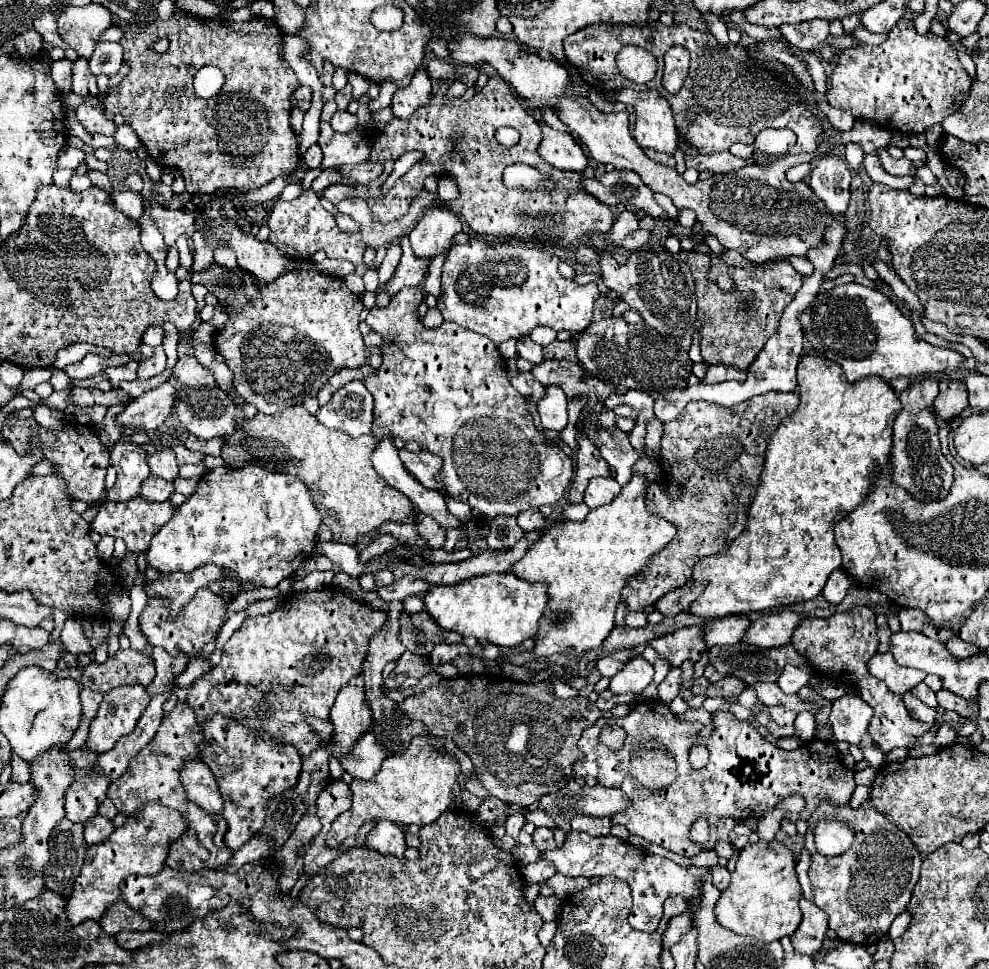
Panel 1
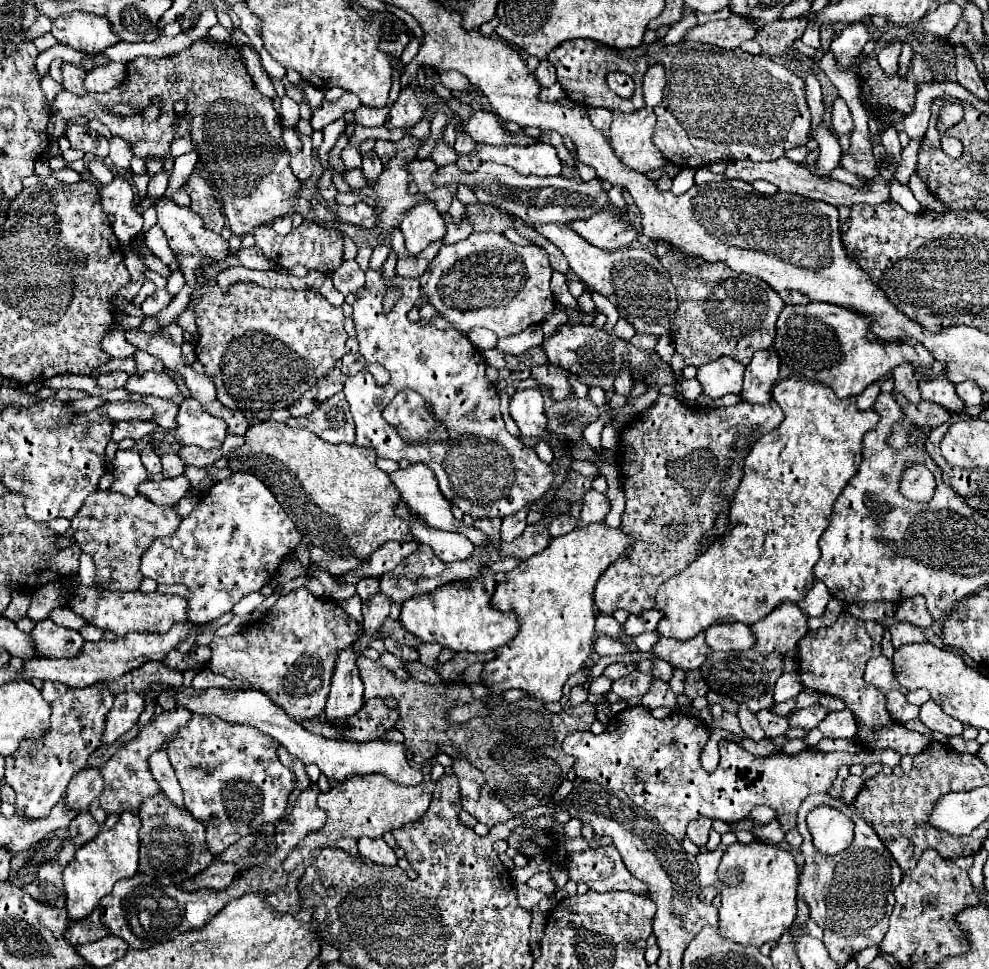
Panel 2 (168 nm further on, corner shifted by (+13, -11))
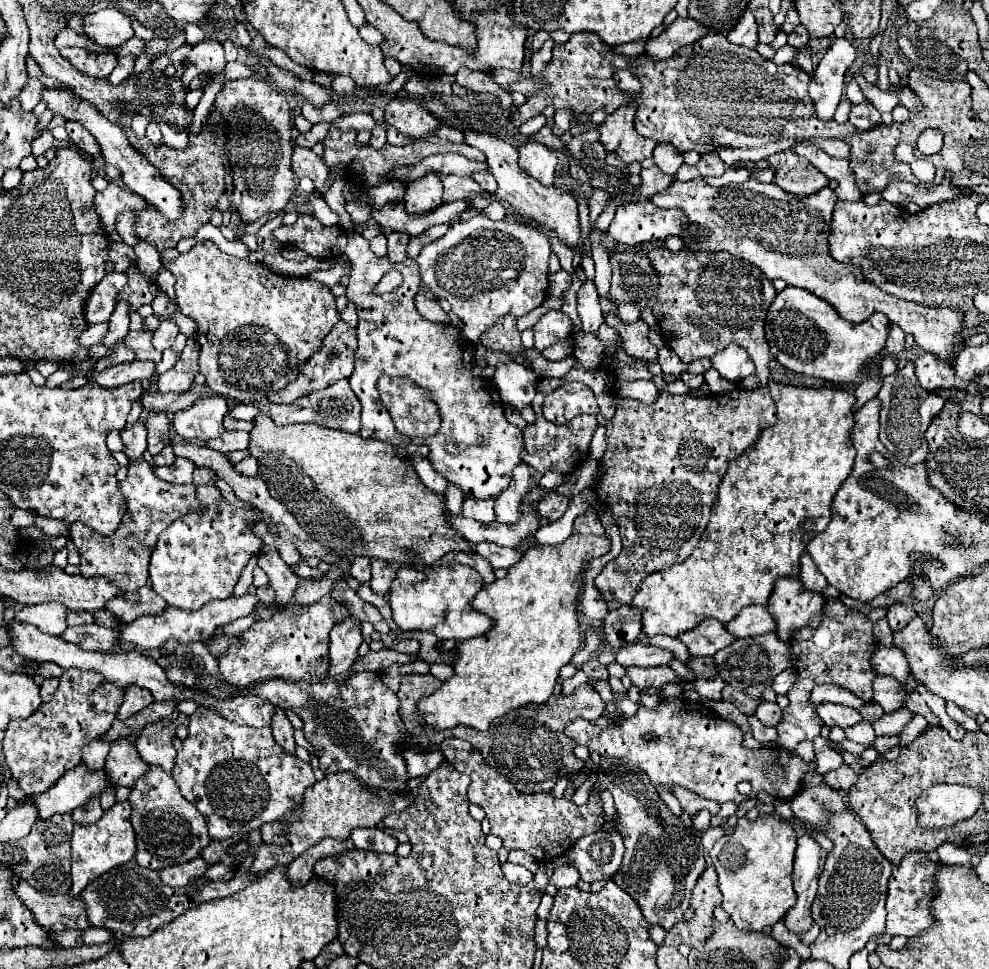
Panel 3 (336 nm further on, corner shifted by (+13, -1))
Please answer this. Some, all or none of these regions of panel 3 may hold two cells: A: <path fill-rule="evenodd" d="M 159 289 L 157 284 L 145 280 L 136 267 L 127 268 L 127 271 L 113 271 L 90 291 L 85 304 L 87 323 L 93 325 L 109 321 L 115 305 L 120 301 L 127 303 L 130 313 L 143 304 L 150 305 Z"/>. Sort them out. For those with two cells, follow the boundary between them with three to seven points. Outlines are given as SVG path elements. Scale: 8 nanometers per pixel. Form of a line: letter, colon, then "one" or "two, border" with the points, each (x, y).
A: two, border (126, 271), (127, 280), (116, 296), (117, 302)

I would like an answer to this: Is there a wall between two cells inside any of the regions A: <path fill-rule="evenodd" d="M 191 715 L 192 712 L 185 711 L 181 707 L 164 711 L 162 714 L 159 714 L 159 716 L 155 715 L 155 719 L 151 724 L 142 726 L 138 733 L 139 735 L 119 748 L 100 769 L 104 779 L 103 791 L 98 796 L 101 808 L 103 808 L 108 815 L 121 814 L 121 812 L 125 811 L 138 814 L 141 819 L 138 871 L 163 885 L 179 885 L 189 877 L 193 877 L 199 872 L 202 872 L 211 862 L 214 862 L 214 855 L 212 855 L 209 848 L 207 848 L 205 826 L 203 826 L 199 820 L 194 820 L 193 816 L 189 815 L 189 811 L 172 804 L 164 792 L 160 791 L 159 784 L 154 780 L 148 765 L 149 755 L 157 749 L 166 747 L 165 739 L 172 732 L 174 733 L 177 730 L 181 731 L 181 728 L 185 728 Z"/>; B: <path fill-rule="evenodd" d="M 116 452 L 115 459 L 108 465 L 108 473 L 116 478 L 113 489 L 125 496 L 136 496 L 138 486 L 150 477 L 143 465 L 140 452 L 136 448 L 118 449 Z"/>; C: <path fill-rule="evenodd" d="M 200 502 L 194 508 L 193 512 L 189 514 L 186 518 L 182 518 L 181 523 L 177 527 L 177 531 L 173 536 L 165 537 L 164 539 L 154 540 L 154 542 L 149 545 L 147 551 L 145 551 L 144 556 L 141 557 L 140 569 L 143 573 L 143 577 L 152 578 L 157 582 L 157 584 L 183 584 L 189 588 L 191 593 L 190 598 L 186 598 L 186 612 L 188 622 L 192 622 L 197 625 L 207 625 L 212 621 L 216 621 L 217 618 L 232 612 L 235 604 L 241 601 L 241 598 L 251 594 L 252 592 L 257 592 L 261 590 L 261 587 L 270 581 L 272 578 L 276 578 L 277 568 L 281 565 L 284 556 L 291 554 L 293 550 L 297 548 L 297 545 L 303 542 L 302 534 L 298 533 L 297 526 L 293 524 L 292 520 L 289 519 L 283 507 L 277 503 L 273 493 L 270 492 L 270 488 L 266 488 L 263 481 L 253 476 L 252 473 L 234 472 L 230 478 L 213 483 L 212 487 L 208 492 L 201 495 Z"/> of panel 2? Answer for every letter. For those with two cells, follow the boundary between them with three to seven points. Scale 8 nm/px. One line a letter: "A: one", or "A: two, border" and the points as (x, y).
A: two, border (159, 791), (150, 795), (140, 805), (138, 813)
B: one
C: one

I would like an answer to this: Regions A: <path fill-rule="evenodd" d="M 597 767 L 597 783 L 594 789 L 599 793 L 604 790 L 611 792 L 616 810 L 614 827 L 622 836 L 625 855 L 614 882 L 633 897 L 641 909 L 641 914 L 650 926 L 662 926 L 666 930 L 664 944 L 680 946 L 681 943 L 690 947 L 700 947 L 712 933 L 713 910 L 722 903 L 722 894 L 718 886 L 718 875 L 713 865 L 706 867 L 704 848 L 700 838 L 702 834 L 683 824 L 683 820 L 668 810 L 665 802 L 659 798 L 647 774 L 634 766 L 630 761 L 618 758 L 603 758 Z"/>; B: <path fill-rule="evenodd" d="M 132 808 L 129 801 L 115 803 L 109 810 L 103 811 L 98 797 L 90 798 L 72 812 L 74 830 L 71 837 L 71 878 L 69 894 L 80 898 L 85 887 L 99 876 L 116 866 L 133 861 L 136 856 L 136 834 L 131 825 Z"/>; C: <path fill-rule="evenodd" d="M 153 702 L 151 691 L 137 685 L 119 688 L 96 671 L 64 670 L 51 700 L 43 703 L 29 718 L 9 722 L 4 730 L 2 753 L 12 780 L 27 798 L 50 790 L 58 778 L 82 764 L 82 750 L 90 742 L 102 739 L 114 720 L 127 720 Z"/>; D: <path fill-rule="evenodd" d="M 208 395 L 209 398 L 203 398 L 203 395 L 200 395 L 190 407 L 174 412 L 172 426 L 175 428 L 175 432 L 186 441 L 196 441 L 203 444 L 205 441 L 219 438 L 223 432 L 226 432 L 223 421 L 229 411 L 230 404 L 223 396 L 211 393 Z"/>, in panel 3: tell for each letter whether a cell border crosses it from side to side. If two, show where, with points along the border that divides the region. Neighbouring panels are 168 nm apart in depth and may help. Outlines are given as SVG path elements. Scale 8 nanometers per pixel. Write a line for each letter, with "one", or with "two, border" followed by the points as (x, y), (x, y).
A: two, border (706, 867), (692, 887), (689, 905), (684, 911), (681, 921), (666, 931)
B: two, border (104, 811), (102, 816), (94, 823), (74, 825)
C: two, border (124, 688), (122, 702), (116, 711), (116, 718)
D: one

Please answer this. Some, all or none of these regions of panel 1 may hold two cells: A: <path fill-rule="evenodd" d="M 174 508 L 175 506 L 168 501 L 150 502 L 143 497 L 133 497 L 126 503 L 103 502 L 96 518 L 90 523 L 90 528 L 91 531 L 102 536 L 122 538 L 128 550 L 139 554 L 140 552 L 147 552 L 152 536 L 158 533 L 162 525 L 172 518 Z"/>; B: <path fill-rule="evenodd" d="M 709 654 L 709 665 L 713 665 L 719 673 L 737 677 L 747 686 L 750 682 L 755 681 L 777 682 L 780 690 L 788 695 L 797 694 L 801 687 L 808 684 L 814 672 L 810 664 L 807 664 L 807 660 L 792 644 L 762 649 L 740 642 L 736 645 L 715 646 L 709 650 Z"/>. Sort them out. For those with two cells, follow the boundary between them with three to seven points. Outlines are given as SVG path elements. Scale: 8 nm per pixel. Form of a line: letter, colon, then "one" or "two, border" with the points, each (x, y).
A: one
B: two, border (807, 664), (797, 666), (789, 662), (781, 670), (782, 672), (778, 676), (777, 682)

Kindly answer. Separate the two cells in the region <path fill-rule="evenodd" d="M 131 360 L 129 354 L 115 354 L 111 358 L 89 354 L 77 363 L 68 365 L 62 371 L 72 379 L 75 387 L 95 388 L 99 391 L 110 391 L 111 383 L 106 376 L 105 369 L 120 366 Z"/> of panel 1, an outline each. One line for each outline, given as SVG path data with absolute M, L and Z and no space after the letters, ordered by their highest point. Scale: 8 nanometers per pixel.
M89 354L77 363L68 365L62 371L73 380L86 380L98 376L98 373L105 371L108 367L120 366L131 360L129 354L115 354L111 358L104 358L101 355Z
M104 372L98 373L98 376L91 377L91 379L73 380L72 382L75 387L95 388L105 392L112 389L111 383Z

